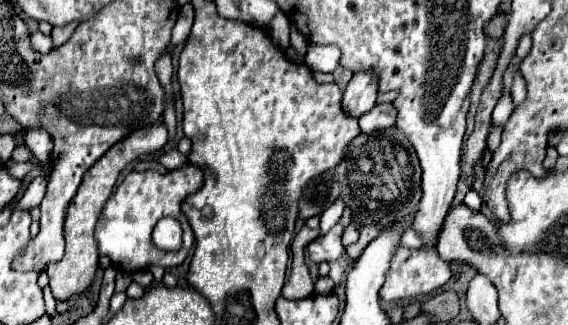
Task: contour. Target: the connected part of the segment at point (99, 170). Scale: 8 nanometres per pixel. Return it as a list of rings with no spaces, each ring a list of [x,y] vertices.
[[[162,121],[154,123],[152,127],[144,127],[142,131],[132,131],[132,135],[126,135],[120,143],[112,145],[92,165],[92,169],[88,169],[88,173],[84,175],[84,179],[78,187],[78,193],[74,195],[72,203],[68,205],[68,213],[66,213],[66,221],[64,221],[64,235],[66,235],[64,259],[60,259],[56,263],[48,263],[48,267],[46,267],[54,299],[66,301],[76,293],[82,293],[92,283],[96,267],[98,267],[98,243],[94,237],[94,229],[96,229],[96,223],[98,223],[100,213],[104,209],[104,203],[108,201],[112,187],[116,185],[120,171],[130,161],[138,159],[140,155],[146,155],[146,153],[152,153],[152,151],[158,151],[160,147],[164,147],[166,139],[168,139],[168,129]]]

